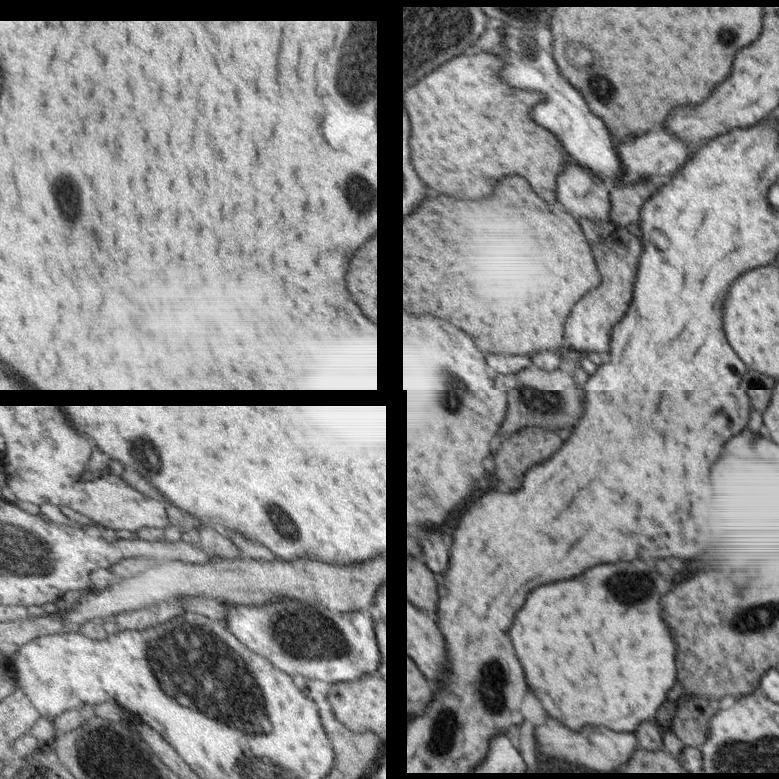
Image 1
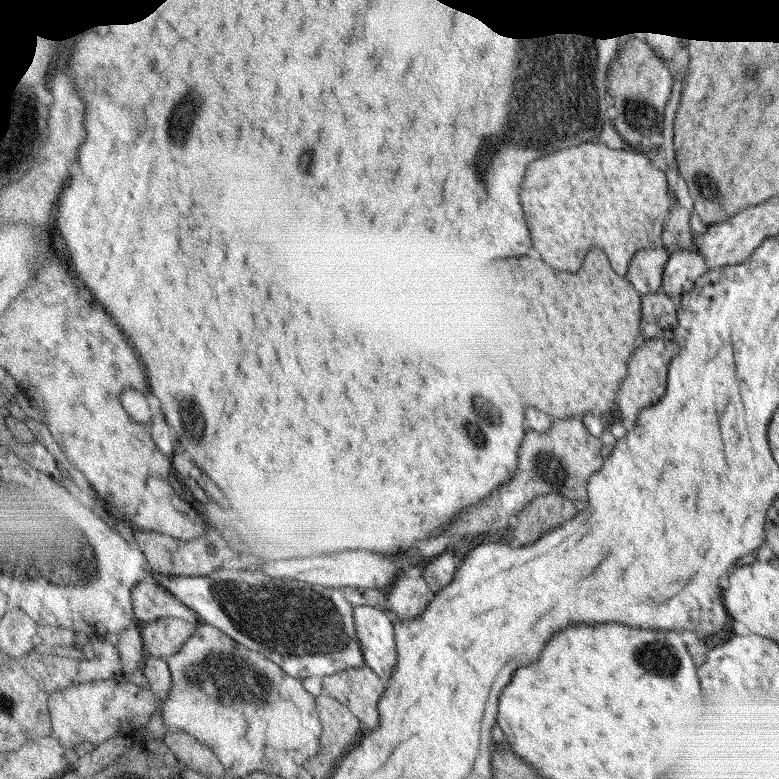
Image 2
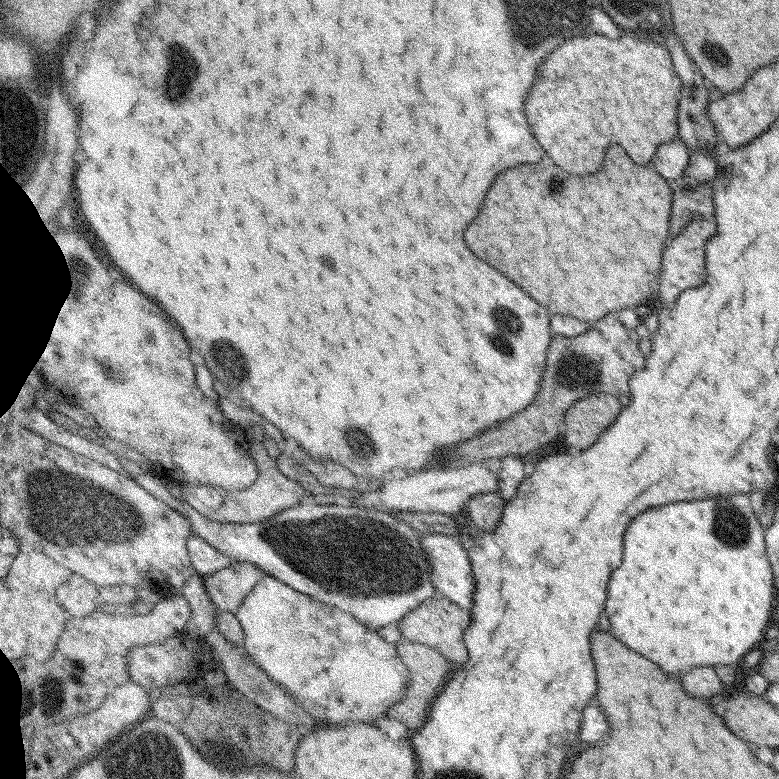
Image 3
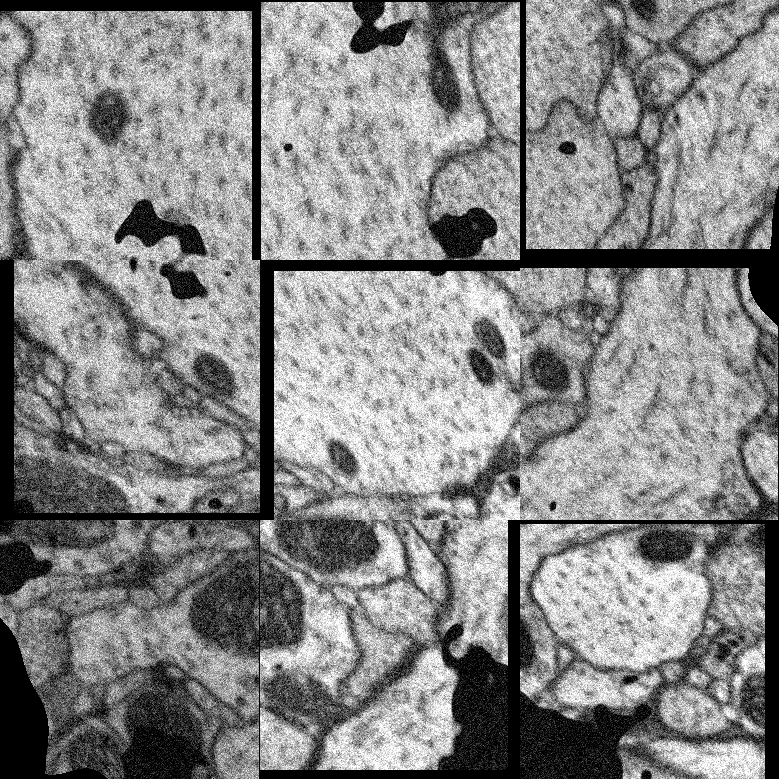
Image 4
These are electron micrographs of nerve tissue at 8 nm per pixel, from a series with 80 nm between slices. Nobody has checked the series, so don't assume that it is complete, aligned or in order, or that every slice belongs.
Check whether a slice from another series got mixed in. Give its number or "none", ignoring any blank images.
none

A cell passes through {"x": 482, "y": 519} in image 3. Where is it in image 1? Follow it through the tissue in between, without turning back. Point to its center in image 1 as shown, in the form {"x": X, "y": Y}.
{"x": 413, "y": 577}

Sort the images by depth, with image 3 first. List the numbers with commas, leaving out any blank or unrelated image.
3, 2, 4, 1

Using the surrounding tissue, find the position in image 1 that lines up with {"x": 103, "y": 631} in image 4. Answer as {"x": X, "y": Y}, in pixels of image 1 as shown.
{"x": 54, "y": 658}

